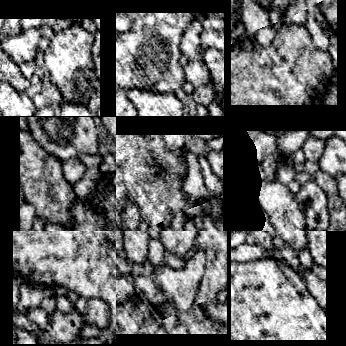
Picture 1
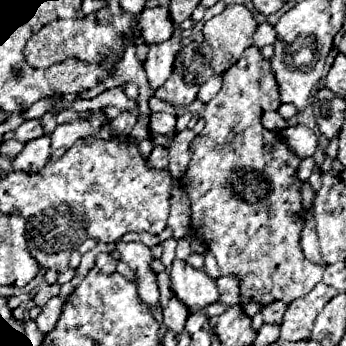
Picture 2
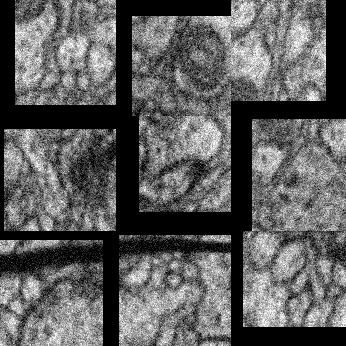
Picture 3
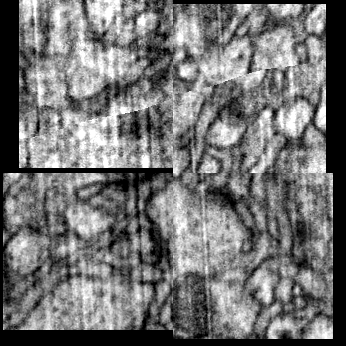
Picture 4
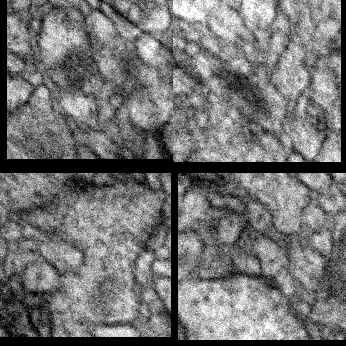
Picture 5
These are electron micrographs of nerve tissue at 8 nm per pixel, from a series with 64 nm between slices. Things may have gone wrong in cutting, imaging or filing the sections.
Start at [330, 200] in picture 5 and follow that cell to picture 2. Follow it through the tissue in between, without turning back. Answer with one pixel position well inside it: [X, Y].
[268, 334]

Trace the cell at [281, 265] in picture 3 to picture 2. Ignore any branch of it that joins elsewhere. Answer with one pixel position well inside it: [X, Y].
[31, 159]

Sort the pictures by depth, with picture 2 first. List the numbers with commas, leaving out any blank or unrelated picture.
2, 4, 1, 5, 3

